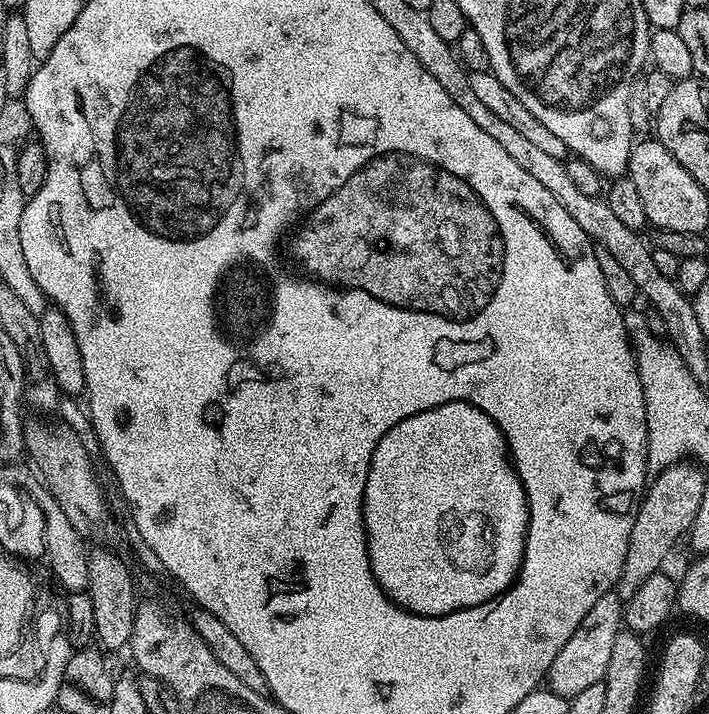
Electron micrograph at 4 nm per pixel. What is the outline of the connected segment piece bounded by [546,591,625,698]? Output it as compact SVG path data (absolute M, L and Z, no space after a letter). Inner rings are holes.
M615 591L602 594L594 606L590 606L590 614L582 618L578 630L570 634L570 642L558 650L558 658L550 666L546 677L546 684L551 691L560 696L569 698L578 695L586 686L594 686L603 681L606 674L606 666L610 666L610 653L614 647L614 638L622 630L622 617L625 601L621 600Z

